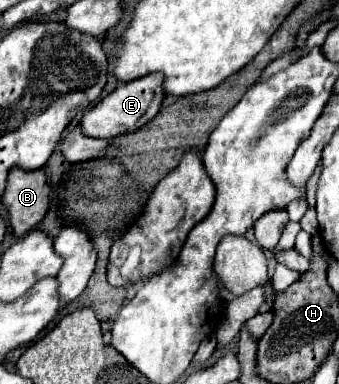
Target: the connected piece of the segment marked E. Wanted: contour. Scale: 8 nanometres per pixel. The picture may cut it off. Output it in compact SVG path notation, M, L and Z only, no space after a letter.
M144 75L140 79L122 83L104 99L100 99L88 113L84 113L80 121L80 129L84 135L100 137L100 139L112 139L116 135L132 133L138 127L144 127L160 111L162 99L164 93L160 91L160 75Z

